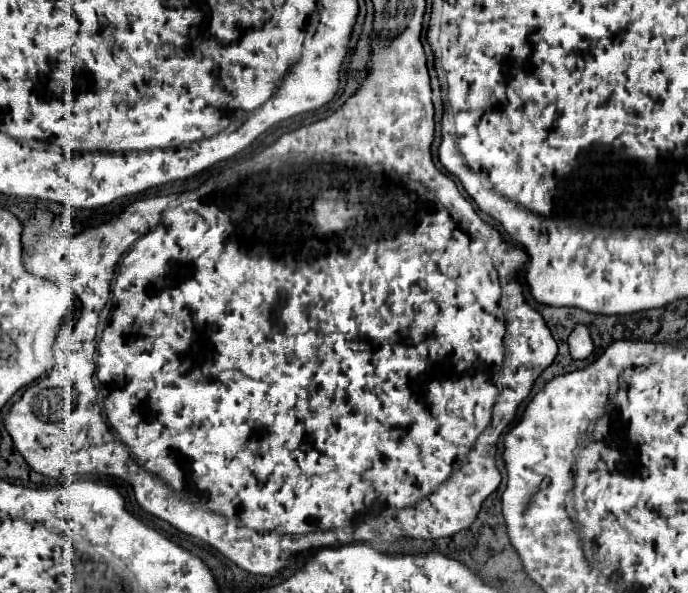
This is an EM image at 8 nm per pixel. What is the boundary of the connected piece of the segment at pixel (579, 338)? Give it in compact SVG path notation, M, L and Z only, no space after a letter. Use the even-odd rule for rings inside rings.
M574 328L572 334L568 336L568 348L570 348L570 356L576 360L588 358L592 352L592 338L588 328Z

